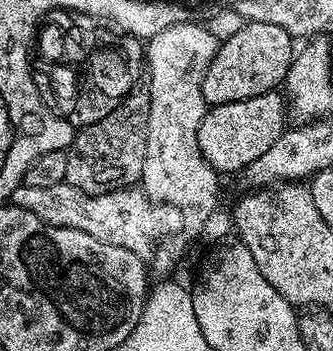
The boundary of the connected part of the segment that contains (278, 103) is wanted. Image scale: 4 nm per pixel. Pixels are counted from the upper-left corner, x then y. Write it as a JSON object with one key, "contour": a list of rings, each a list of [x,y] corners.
{"contour":[[[272,91],[237,103],[210,106],[201,119],[197,143],[201,147],[201,155],[216,173],[226,175],[235,173],[238,169],[239,172],[245,171],[249,163],[253,163],[253,159],[261,159],[261,155],[265,155],[265,151],[269,151],[269,147],[277,143],[288,125],[289,110],[284,94]]]}

